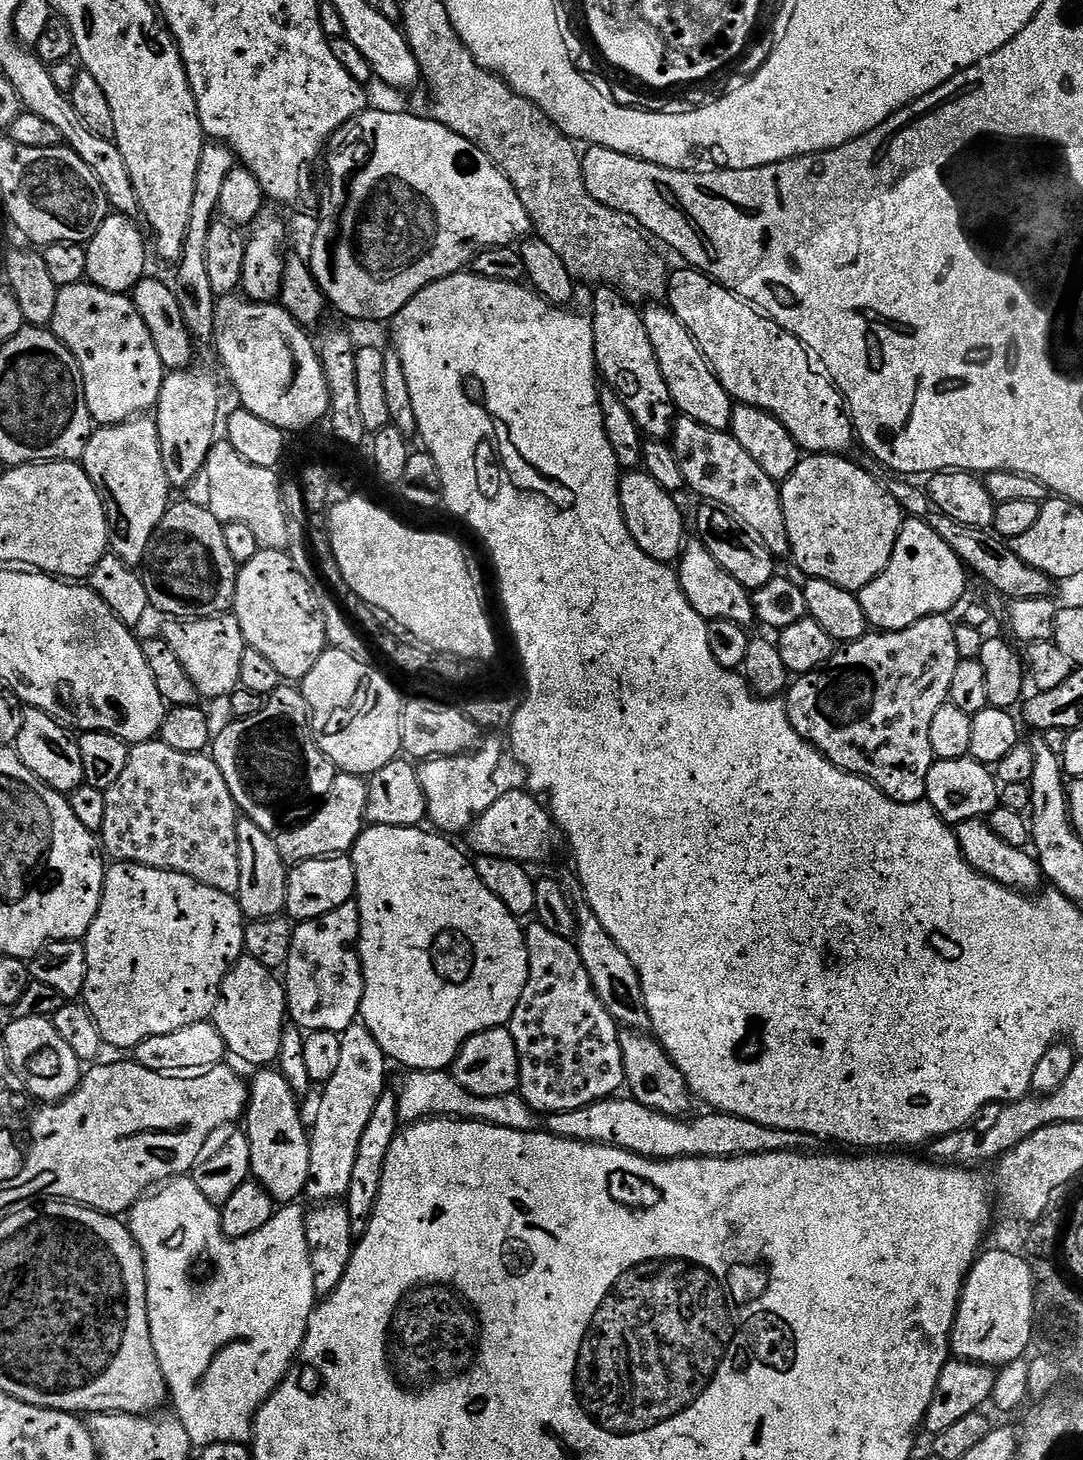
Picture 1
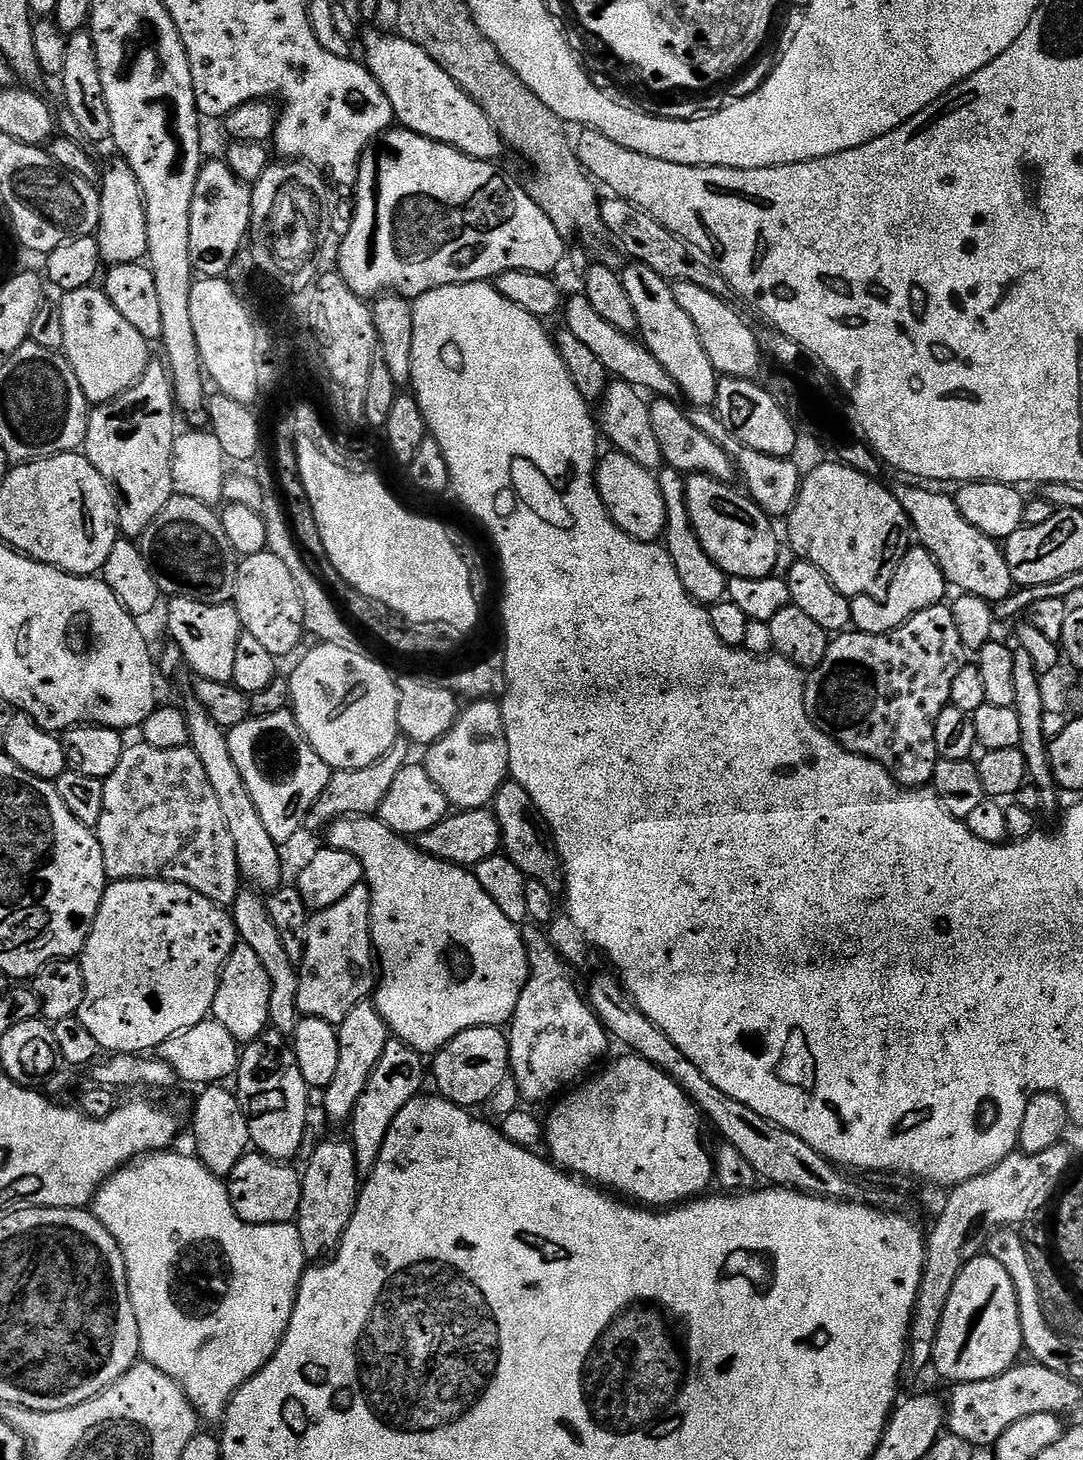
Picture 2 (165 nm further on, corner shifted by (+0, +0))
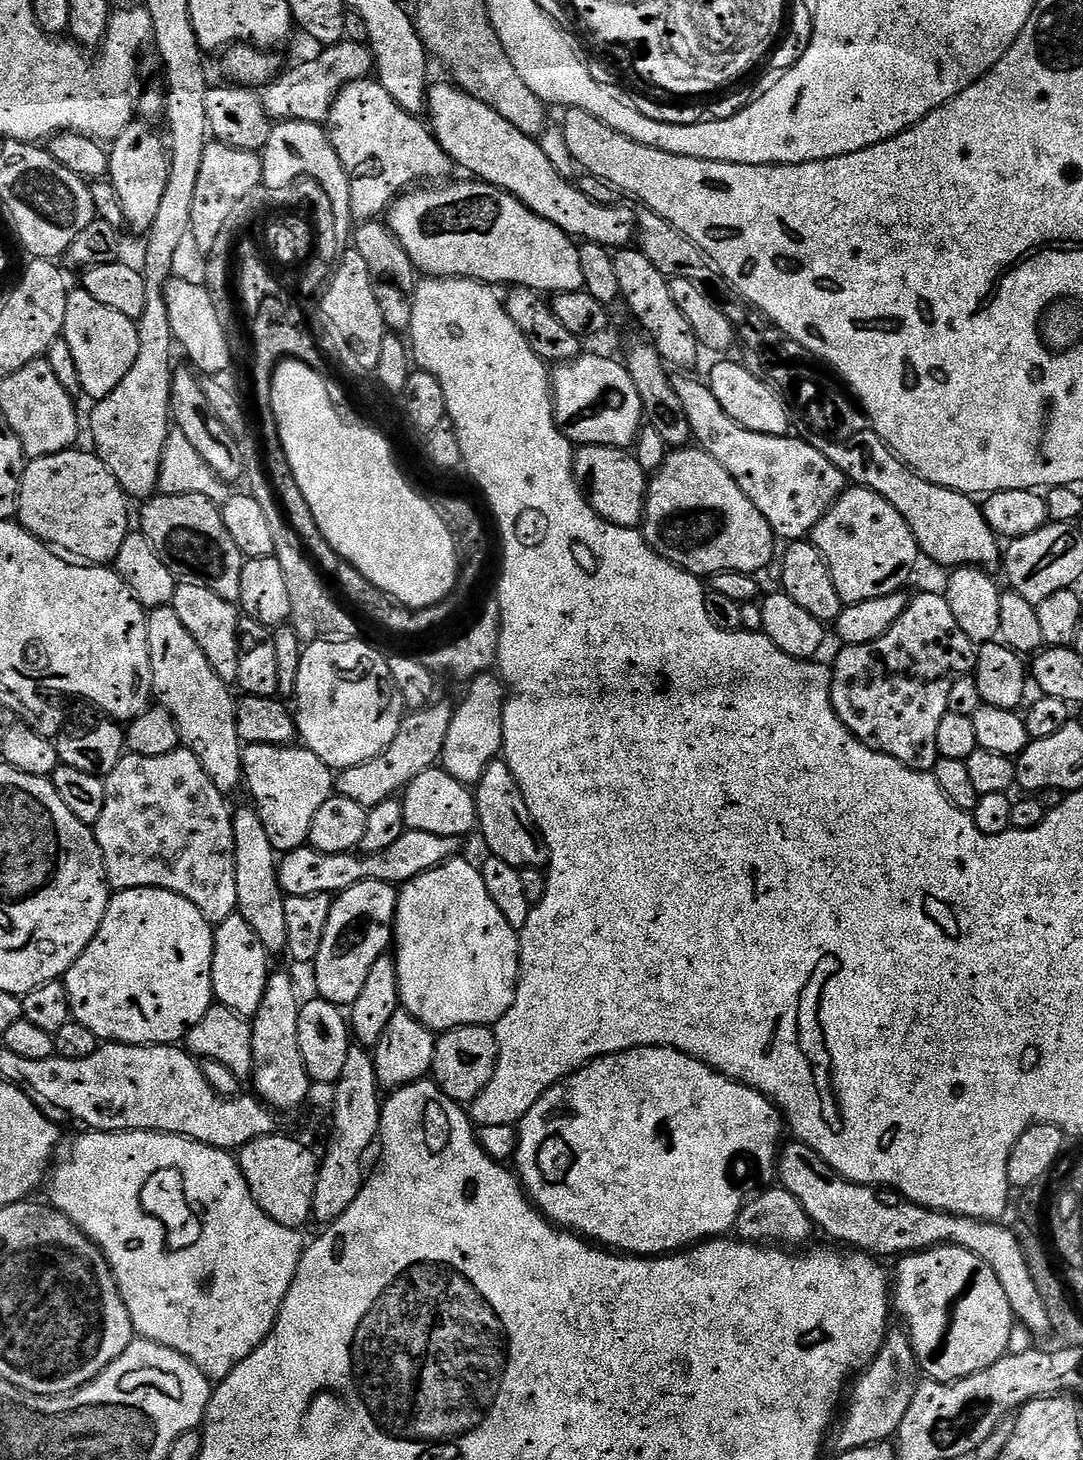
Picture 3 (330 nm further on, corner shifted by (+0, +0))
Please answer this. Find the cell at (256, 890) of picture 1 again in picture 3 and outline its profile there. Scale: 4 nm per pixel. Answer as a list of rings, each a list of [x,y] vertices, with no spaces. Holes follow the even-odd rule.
[[[172,607],[154,608],[148,612],[148,625],[146,626],[148,645],[150,646],[150,666],[152,667],[152,695],[155,703],[164,708],[174,718],[180,731],[180,742],[183,747],[190,749],[196,755],[198,762],[202,762],[202,770],[210,774],[210,782],[218,786],[218,790],[231,794],[236,787],[245,783],[242,754],[244,748],[238,734],[236,721],[237,697],[232,696],[229,681],[218,678],[214,674],[214,666],[206,662],[206,654],[202,654],[202,646],[194,642],[194,637],[186,626],[182,626],[182,618]]]

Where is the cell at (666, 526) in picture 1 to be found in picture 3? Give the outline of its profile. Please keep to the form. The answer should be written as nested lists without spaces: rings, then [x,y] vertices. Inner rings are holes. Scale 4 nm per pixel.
[[[590,444],[581,447],[575,453],[575,457],[574,470],[576,471],[576,481],[580,483],[581,490],[586,493],[588,502],[595,512],[606,522],[610,522],[614,526],[636,528],[644,518],[644,503],[648,497],[648,482],[650,476],[639,465],[635,455],[631,451],[622,448],[607,448],[606,446]]]

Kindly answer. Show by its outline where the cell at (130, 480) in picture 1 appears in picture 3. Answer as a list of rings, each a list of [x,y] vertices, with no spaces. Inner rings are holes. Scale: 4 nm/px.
[[[168,80],[164,84],[162,114],[164,118],[168,118],[169,137],[167,136],[167,139],[170,141],[168,181],[166,182],[166,194],[162,194],[162,202],[158,205],[154,226],[150,226],[150,230],[146,233],[148,249],[144,252],[144,264],[142,263],[146,282],[146,310],[142,310],[142,318],[136,321],[138,358],[134,358],[134,366],[130,366],[130,374],[126,374],[126,378],[122,378],[122,382],[118,382],[116,389],[110,394],[106,394],[106,398],[97,400],[91,405],[92,440],[96,443],[94,451],[133,501],[147,501],[160,486],[162,454],[168,441],[172,419],[172,373],[174,371],[172,348],[174,352],[177,347],[170,330],[170,310],[166,310],[164,288],[168,285],[168,281],[173,279],[172,267],[176,264],[176,255],[179,254],[184,240],[186,244],[192,230],[190,210],[194,203],[194,189],[198,183],[200,167],[202,167],[202,154],[206,154],[206,146],[210,142],[208,115],[206,114],[206,94],[209,87],[209,81],[204,80]]]

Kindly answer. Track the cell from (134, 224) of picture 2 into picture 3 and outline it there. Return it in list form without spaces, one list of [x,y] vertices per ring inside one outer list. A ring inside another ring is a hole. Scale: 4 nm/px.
[[[140,123],[126,126],[120,137],[111,141],[107,179],[112,181],[114,190],[118,190],[125,225],[140,234],[146,234],[150,226],[154,226],[162,194],[166,194],[170,152],[162,136],[160,141],[159,134],[150,125]]]

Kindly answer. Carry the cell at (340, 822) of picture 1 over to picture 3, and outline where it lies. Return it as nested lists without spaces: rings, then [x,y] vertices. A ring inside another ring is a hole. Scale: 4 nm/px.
[[[433,702],[426,708],[409,711],[400,723],[394,742],[390,742],[386,751],[358,766],[339,769],[334,780],[335,791],[358,802],[365,810],[377,808],[382,802],[403,793],[408,784],[414,782],[414,778],[418,778],[418,774],[441,763],[453,711],[451,703],[448,705],[439,702]]]

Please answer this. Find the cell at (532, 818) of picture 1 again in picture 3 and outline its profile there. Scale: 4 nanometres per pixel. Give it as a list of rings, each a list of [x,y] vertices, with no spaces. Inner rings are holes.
[[[426,830],[404,831],[402,838],[394,842],[394,846],[386,846],[386,850],[369,852],[364,855],[355,851],[326,854],[311,846],[295,848],[292,852],[283,853],[279,861],[280,889],[289,896],[302,894],[326,894],[327,892],[339,894],[350,886],[363,880],[377,880],[403,886],[409,880],[418,878],[440,864],[459,857],[459,836],[442,836],[440,834],[426,834]]]

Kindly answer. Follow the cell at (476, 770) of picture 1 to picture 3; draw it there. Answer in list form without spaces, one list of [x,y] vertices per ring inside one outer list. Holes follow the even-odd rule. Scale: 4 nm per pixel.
[[[485,674],[475,676],[467,685],[468,693],[464,701],[455,705],[450,730],[446,734],[446,746],[442,757],[442,767],[458,782],[474,786],[486,774],[486,766],[501,755],[504,739],[502,738],[502,718],[506,685],[499,675]]]

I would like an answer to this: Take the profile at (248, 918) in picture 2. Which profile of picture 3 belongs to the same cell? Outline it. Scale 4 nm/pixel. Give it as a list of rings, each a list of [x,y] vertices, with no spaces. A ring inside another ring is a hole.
[[[255,807],[236,808],[232,814],[234,826],[234,874],[238,878],[237,913],[258,934],[262,946],[270,954],[283,953],[286,949],[285,892],[280,889],[278,853],[270,846],[270,834],[262,826],[262,818]]]

